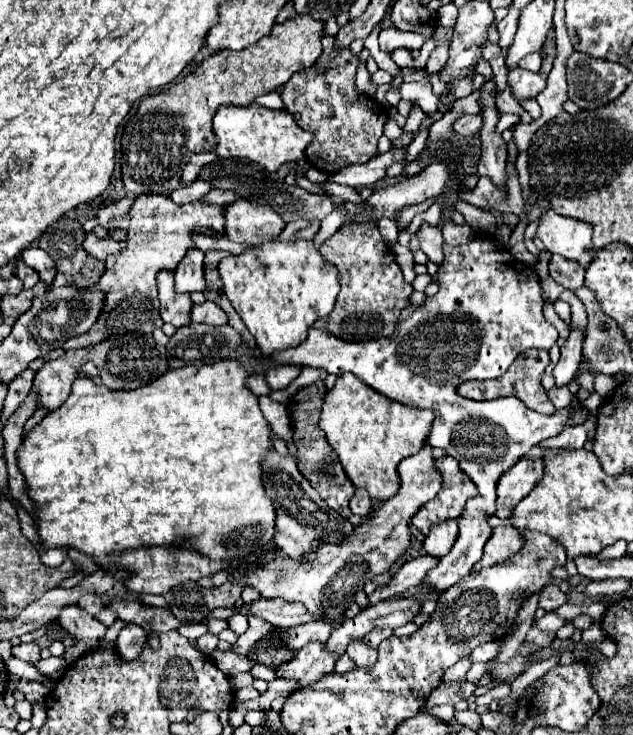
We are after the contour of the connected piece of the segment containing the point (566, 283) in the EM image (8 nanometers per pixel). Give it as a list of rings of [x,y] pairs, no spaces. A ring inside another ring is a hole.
[[[556,254],[550,260],[550,276],[568,290],[578,290],[580,286],[584,286],[584,272],[586,270],[574,260],[568,260]]]

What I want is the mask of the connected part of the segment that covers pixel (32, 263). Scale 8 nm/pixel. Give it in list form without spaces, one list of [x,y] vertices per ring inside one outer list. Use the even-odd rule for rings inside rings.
[[[36,246],[26,248],[26,250],[22,252],[22,260],[24,260],[30,268],[34,268],[48,286],[52,284],[52,280],[54,280],[54,276],[56,276],[56,264],[54,264],[54,260],[52,260],[44,250],[40,250],[40,248],[36,248]]]

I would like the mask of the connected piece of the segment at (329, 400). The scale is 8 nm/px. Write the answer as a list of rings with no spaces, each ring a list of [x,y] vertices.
[[[344,374],[336,380],[334,388],[324,398],[322,412],[320,412],[320,430],[326,434],[330,446],[340,456],[340,462],[342,462],[348,478],[352,480],[352,484],[356,488],[366,488],[374,500],[384,502],[384,500],[392,498],[396,494],[396,488],[400,486],[396,466],[400,464],[400,460],[414,456],[422,450],[422,446],[428,440],[432,420],[434,420],[434,414],[430,410],[420,410],[414,406],[400,404],[396,400],[390,400],[390,398],[382,396],[380,392],[372,390],[360,378],[356,378],[352,374]]]

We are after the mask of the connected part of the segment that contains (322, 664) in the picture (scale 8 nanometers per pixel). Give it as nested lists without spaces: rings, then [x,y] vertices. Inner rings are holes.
[[[310,642],[302,650],[298,650],[296,658],[288,664],[282,664],[276,672],[278,678],[292,678],[298,680],[302,686],[308,686],[324,672],[332,672],[336,664],[336,654],[328,652],[324,642]]]

